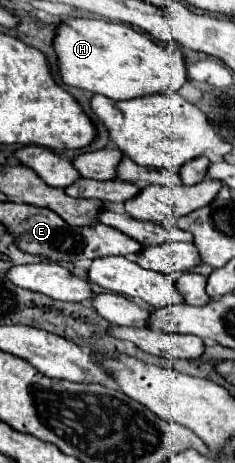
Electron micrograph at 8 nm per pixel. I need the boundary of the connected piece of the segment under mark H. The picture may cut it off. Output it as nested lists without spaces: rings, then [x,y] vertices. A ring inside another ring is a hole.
[[[69,19],[59,25],[53,45],[59,57],[59,75],[65,85],[87,89],[115,101],[177,93],[181,85],[187,83],[187,67],[181,47],[151,41],[131,25],[105,19]]]

